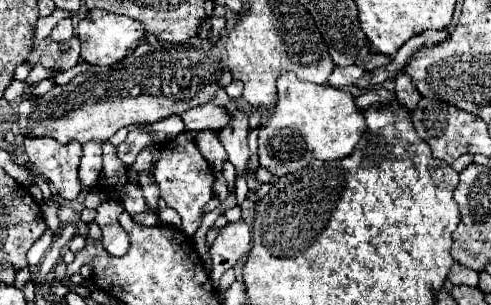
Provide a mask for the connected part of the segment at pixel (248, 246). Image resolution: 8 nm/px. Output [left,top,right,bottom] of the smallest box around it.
[210,220,252,286]

